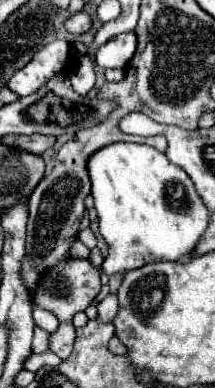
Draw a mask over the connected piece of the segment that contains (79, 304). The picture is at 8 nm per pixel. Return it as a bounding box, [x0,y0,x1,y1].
[32,256,100,360]

